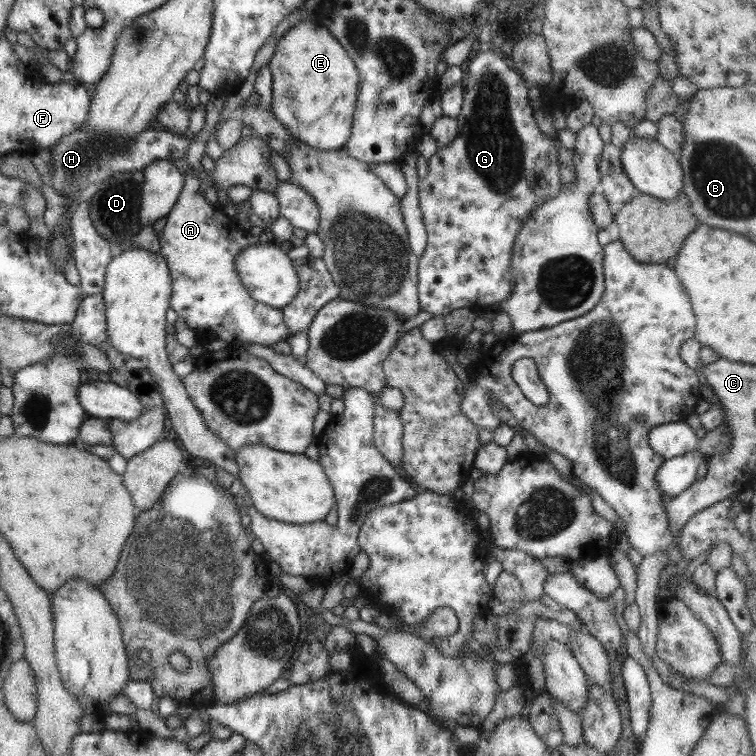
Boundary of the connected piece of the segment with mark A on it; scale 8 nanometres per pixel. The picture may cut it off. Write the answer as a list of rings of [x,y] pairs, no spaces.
[[[223,91],[210,95],[205,108],[204,125],[190,142],[184,160],[188,172],[183,175],[183,186],[173,208],[165,216],[165,225],[158,234],[161,255],[169,269],[172,291],[169,297],[169,309],[177,318],[193,330],[198,343],[220,340],[225,342],[243,342],[271,346],[275,342],[285,341],[291,334],[282,320],[280,310],[265,307],[253,300],[241,286],[234,271],[234,258],[246,246],[263,241],[266,237],[257,237],[249,233],[245,226],[238,226],[232,216],[227,216],[226,207],[217,207],[207,202],[203,193],[198,193],[199,163],[204,155],[205,141],[211,137],[219,122],[220,112],[227,98]]]

